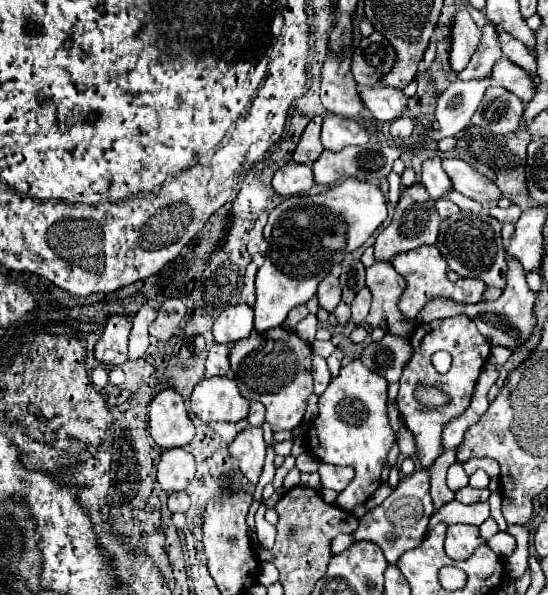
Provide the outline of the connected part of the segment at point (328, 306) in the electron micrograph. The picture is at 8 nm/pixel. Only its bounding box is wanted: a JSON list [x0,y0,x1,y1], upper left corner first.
[318,273,340,311]

